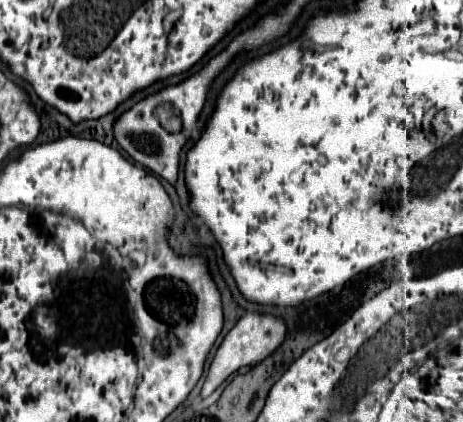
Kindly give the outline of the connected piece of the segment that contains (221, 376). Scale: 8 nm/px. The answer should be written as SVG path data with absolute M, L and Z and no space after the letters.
M245 314L231 330L229 334L223 338L221 346L217 348L211 364L209 364L209 372L205 376L205 384L201 388L201 398L207 398L209 394L213 394L233 372L237 372L243 366L249 366L253 362L261 362L265 356L269 356L285 338L285 326L283 320L273 318L273 316L265 316L265 314Z

